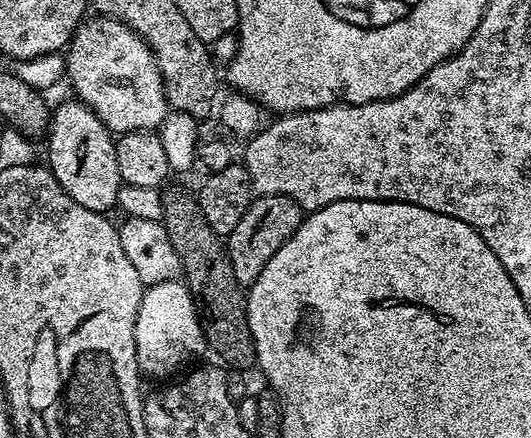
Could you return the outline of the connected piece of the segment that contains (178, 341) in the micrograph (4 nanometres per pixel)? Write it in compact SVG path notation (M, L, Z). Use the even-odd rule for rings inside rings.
M174 278L148 285L142 291L135 328L135 346L137 367L145 378L172 377L176 368L183 367L188 360L193 360L201 351L206 351L205 332L201 329L197 305L193 303L188 284Z

